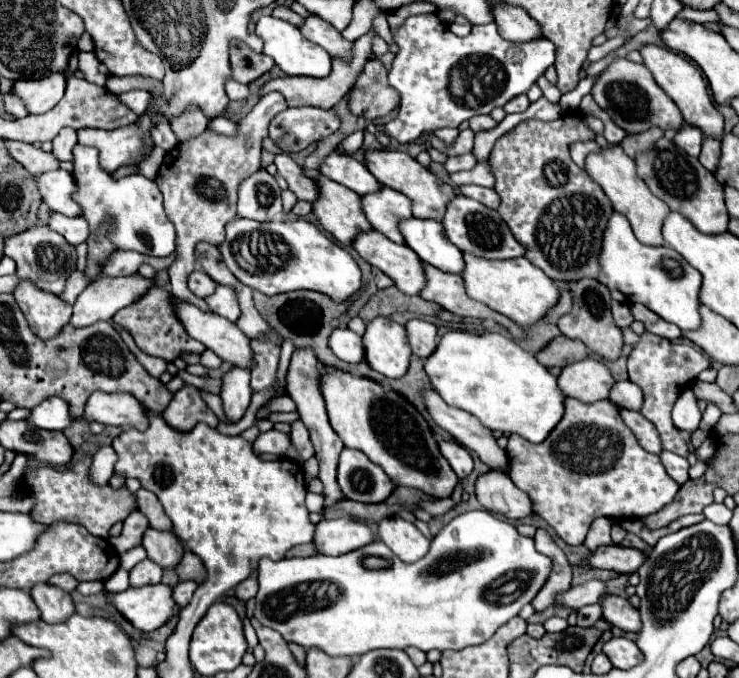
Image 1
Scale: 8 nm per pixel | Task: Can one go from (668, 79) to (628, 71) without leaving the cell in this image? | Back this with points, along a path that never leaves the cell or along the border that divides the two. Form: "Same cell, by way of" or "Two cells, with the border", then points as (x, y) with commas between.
Two cells, with the border (643, 64), (649, 69), (659, 87), (675, 102), (683, 116), (684, 122)

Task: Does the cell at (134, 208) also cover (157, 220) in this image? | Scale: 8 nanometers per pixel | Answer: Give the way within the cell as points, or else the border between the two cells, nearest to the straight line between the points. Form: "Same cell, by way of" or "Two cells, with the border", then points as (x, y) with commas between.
Same cell, by way of (145, 215)

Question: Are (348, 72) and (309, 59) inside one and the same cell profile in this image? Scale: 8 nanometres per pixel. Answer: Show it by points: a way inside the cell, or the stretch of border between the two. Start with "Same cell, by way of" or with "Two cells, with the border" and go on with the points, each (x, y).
Two cells, with the border (285, 76), (305, 76), (316, 78), (328, 77), (330, 76), (332, 71), (332, 60)

